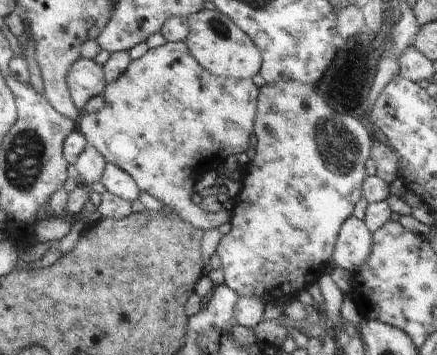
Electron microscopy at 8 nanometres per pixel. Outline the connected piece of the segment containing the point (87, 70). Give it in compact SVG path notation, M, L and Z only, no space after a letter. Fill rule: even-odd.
M82 58L72 65L67 77L74 105L85 112L88 101L93 97L103 95L107 87L104 79L103 65L98 65L91 59Z

